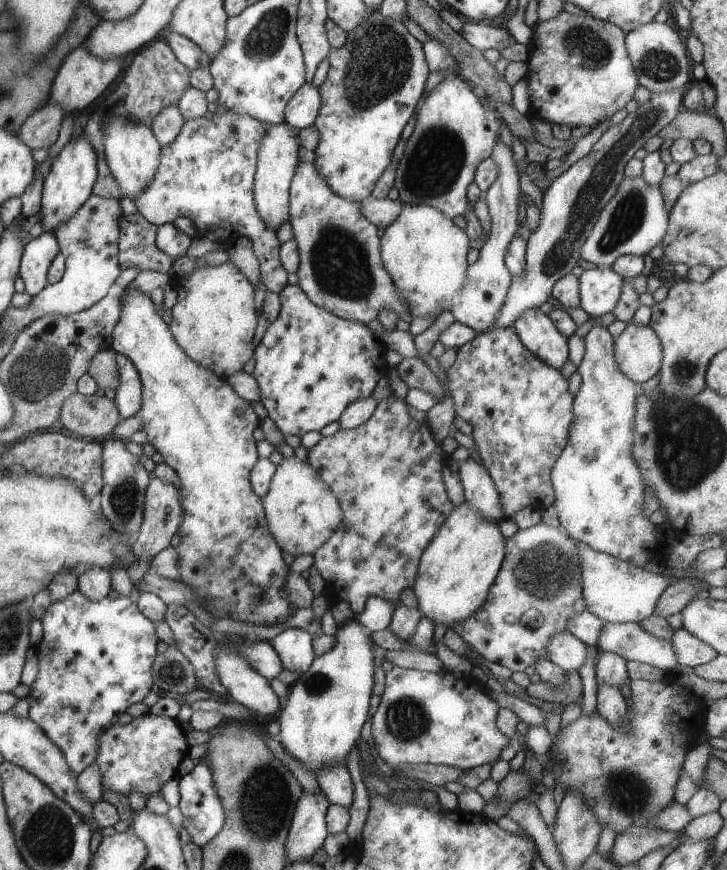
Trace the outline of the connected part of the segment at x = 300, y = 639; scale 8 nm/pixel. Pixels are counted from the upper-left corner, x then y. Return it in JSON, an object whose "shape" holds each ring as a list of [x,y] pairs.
{"shape":[[[292,627],[283,630],[269,642],[280,658],[282,668],[300,675],[305,672],[315,658],[312,649],[314,636]]]}

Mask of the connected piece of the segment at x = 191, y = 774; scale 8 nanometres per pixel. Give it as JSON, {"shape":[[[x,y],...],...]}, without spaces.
{"shape":[[[197,760],[196,765],[179,779],[178,793],[177,807],[181,812],[182,824],[189,833],[191,842],[201,848],[217,834],[225,818],[224,808],[212,781],[212,769],[208,767],[207,761]]]}

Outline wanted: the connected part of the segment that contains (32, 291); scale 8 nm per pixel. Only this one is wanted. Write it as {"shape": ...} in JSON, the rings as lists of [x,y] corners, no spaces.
{"shape":[[[51,232],[28,238],[20,256],[19,275],[24,284],[24,291],[29,296],[36,295],[47,285],[46,274],[57,253],[58,242]]]}

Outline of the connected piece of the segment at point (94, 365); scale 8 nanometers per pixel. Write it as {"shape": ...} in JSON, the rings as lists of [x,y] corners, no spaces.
{"shape":[[[101,349],[92,356],[86,370],[98,388],[107,394],[114,392],[120,383],[115,357],[113,349]]]}

